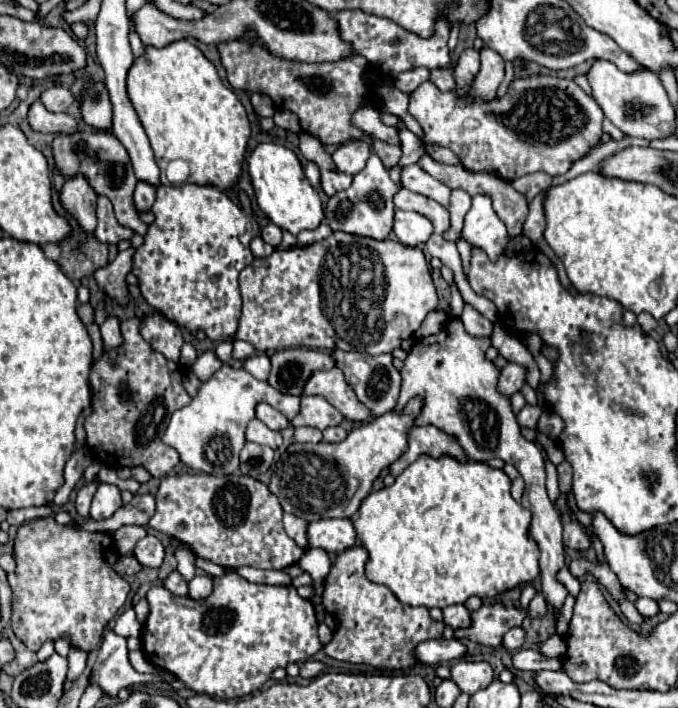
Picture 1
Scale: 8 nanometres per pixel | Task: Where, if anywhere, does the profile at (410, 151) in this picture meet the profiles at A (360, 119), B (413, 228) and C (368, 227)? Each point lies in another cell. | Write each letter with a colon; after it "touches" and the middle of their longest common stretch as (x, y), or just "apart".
A: touches (399, 136)
B: apart
C: touches (391, 176)

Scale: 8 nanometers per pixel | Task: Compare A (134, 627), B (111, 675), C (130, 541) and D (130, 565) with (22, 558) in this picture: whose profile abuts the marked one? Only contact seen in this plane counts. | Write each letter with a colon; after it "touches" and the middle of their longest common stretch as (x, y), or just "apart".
A: touches (120, 611)
B: touches (102, 638)
C: touches (115, 544)
D: touches (115, 568)

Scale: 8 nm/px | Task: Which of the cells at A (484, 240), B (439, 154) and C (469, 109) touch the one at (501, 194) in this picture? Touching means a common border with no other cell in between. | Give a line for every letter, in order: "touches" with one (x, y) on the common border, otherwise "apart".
A: touches (493, 210)
B: touches (440, 161)
C: touches (485, 171)

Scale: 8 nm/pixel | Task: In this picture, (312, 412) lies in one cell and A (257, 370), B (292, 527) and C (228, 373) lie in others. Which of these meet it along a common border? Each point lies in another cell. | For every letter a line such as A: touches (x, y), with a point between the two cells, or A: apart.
A: apart
B: apart
C: touches (299, 408)

